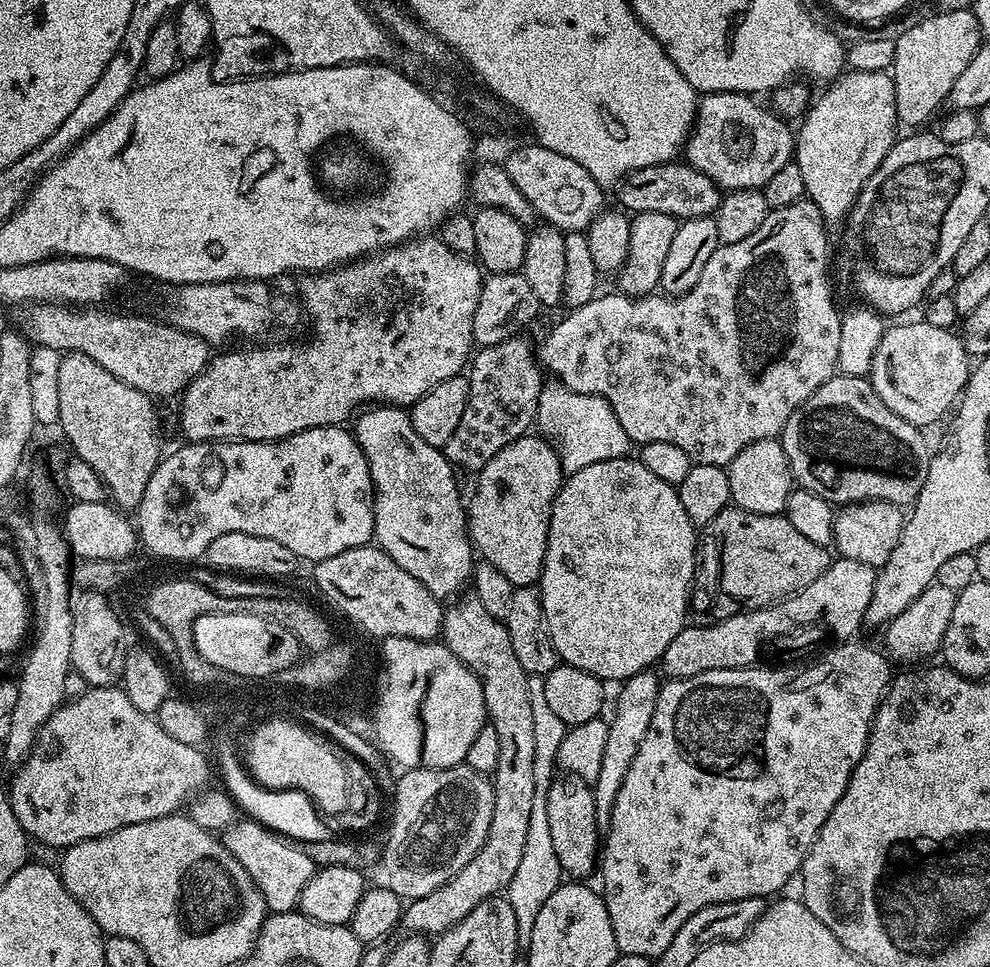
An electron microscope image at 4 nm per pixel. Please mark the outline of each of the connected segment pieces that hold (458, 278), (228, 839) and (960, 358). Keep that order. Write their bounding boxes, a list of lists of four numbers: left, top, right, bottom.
[[178,234,484,441],[222,818,317,913],[870,318,970,430]]

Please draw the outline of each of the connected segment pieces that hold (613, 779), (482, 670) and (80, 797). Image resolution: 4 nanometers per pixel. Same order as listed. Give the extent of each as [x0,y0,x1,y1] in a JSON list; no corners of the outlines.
[[591,670,662,826],[403,594,534,938],[8,687,210,850]]

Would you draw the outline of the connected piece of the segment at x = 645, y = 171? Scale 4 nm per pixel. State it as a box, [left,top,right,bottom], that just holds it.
[614,162,722,222]

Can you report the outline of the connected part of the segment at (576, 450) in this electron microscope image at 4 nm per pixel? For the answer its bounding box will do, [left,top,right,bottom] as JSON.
[535,382,634,474]

